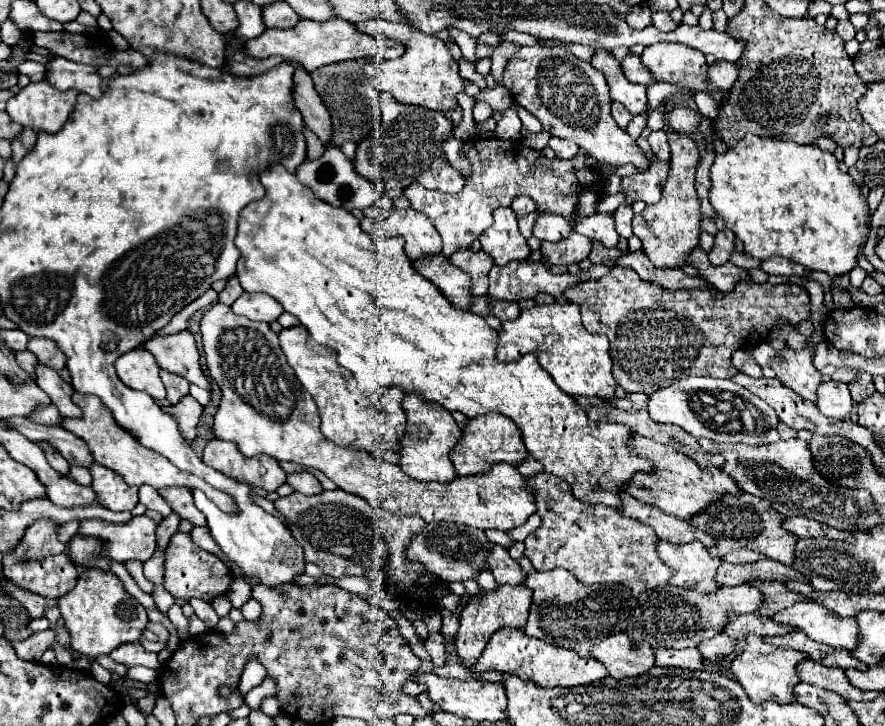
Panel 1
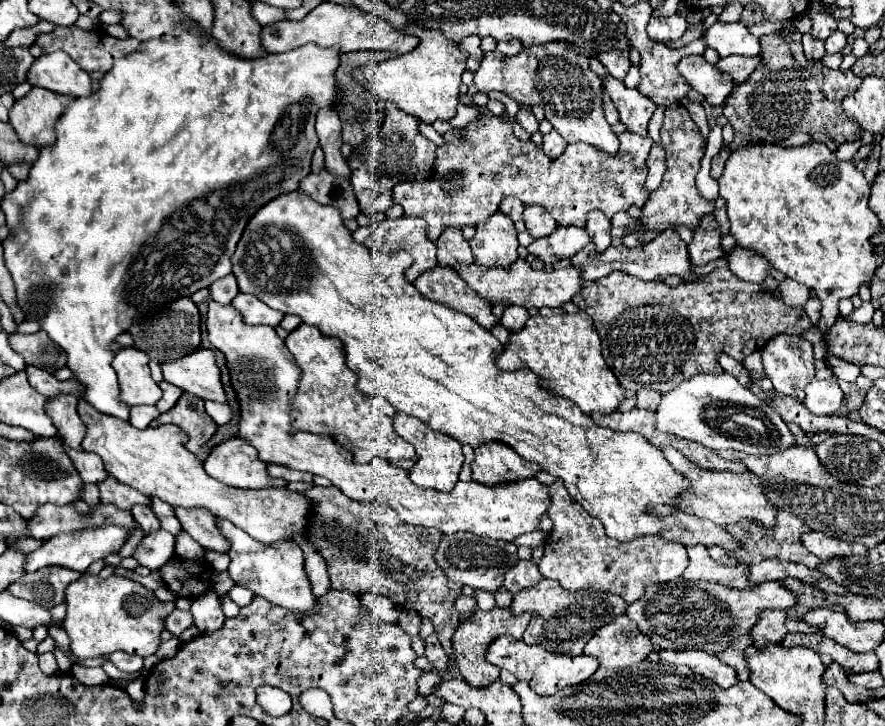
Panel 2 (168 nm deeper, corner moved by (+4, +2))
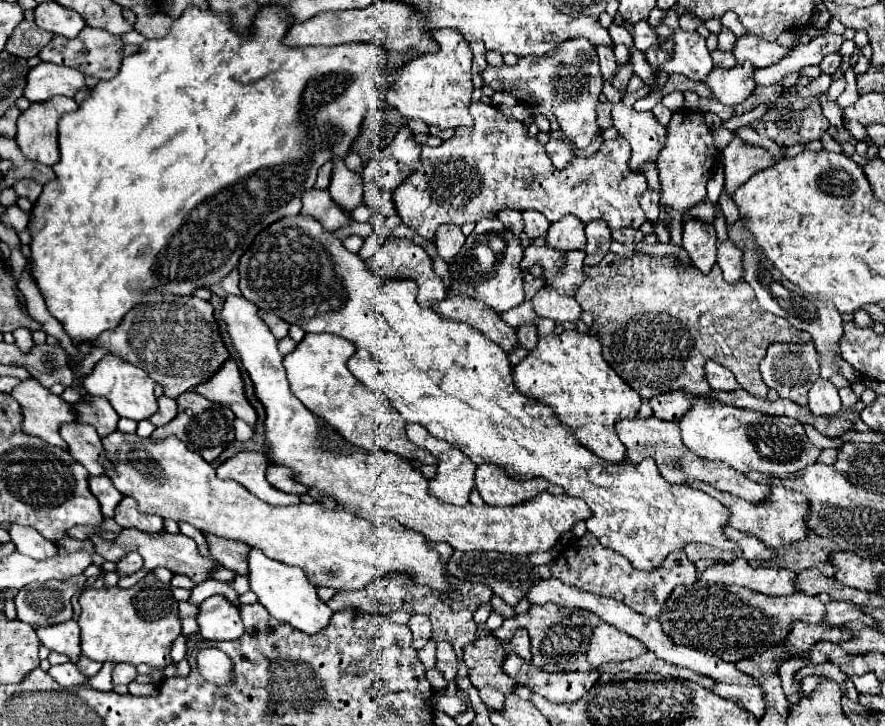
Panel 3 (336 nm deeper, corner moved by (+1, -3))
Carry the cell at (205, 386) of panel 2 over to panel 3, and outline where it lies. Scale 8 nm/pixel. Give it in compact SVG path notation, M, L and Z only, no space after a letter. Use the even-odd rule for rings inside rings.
M232 359L226 361L222 369L214 377L210 377L210 381L198 385L194 391L208 397L214 403L230 407L238 419L242 419L246 425L256 429L258 415L244 395L244 381L236 361Z

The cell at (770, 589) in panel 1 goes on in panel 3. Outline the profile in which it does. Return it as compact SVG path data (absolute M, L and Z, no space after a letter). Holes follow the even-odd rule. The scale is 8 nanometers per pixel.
M830 599L830 601L826 601L826 607L828 607L826 623L834 625L834 627L842 627L852 621L862 621L862 617L866 617L866 613L858 605L852 605L846 601Z

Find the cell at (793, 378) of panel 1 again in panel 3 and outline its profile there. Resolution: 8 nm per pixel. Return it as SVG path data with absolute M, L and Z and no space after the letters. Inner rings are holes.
M774 343L768 347L766 357L760 363L760 373L770 389L776 389L780 397L790 399L798 405L808 405L808 391L818 379L818 355L814 343Z

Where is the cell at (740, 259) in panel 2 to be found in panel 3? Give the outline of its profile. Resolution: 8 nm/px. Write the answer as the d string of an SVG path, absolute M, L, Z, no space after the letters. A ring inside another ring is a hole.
M718 241L718 257L716 263L720 265L724 279L728 283L734 283L738 279L742 279L742 251L738 251L734 247L732 241Z

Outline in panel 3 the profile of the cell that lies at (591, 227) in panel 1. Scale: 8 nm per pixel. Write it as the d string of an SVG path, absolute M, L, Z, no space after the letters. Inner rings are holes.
M590 221L586 223L586 263L588 261L594 261L598 263L606 253L608 253L608 247L612 243L612 235L610 235L610 229L606 227L604 221Z

